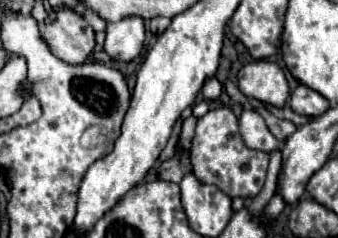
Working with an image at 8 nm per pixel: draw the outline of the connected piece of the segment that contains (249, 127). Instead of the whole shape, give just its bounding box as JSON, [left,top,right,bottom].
[238,110,280,152]

